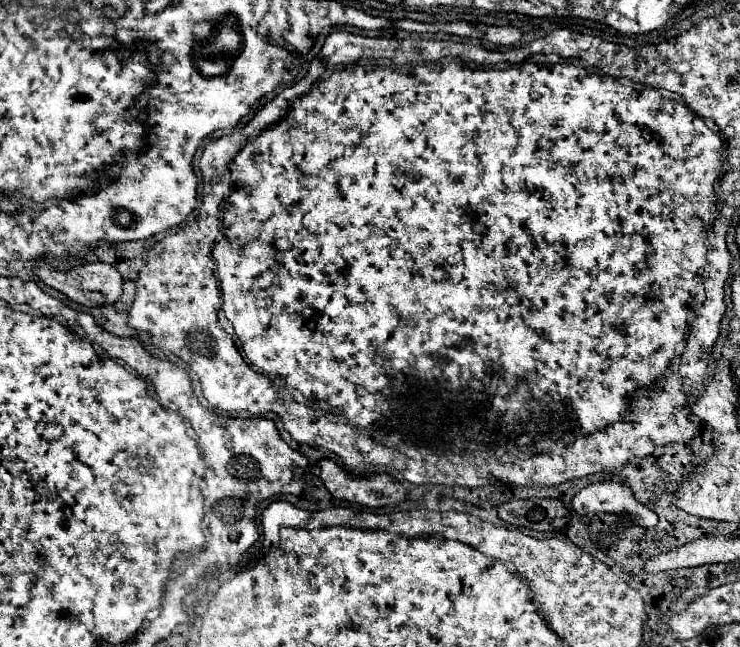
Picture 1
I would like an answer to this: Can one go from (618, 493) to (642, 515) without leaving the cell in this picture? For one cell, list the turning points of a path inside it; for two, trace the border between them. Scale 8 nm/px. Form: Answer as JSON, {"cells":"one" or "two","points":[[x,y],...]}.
{"cells":"one","points":[[631,506]]}

